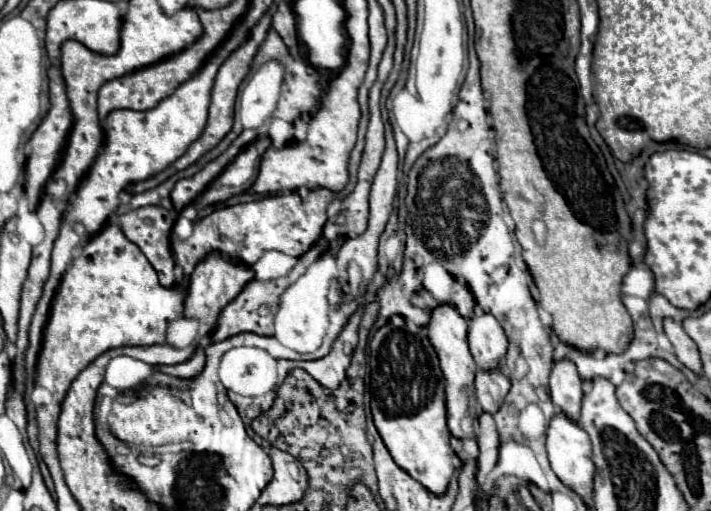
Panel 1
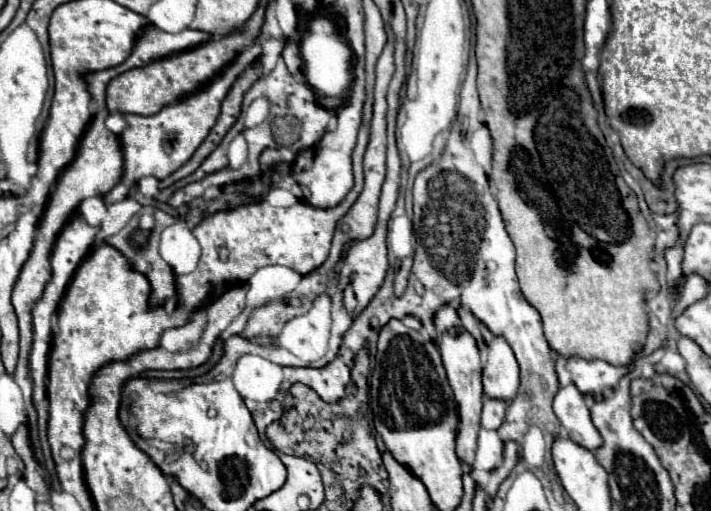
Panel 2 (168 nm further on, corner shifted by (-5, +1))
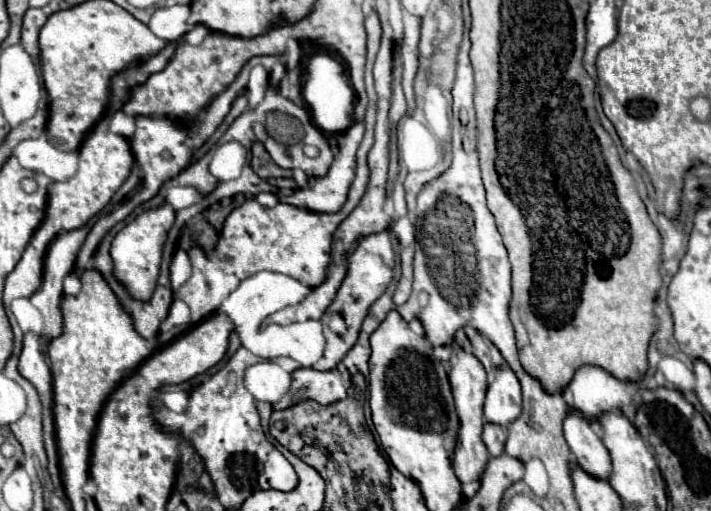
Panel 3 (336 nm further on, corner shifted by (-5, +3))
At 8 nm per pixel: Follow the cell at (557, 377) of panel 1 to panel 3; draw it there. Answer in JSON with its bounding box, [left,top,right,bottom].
[563,412,611,478]

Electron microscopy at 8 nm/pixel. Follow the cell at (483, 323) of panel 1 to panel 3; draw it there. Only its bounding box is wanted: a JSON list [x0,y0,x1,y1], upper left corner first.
[485,362,521,426]

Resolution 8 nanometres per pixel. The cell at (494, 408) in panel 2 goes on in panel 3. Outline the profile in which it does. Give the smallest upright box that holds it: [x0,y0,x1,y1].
[483,424,507,456]

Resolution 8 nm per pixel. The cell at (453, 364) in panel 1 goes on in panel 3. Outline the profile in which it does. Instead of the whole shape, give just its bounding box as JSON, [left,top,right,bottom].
[449,348,489,482]

